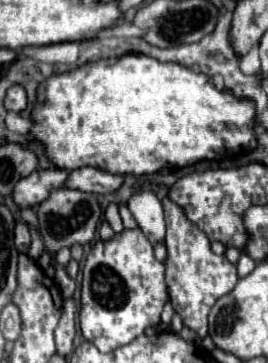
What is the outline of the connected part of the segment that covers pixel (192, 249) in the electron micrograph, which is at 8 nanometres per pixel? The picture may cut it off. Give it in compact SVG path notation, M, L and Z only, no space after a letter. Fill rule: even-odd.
M167 195L163 197L163 211L165 211L165 221L167 221L167 235L165 235L165 245L167 245L167 293L173 309L181 315L183 325L193 329L201 339L207 337L207 315L213 307L213 303L233 291L237 285L237 269L233 263L225 259L225 255L215 255L211 251L211 243L207 235L191 223L183 209L177 207Z

